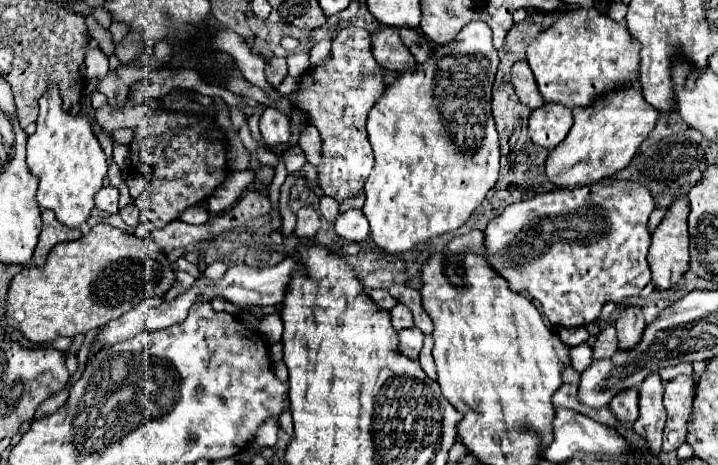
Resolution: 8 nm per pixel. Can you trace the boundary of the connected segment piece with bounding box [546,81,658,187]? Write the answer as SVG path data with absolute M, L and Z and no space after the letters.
M632 83L626 89L614 91L592 107L578 107L574 111L574 125L568 137L550 151L546 159L546 177L556 187L576 187L588 183L600 183L622 171L634 157L640 143L648 137L658 121L658 111L644 103L640 83Z

